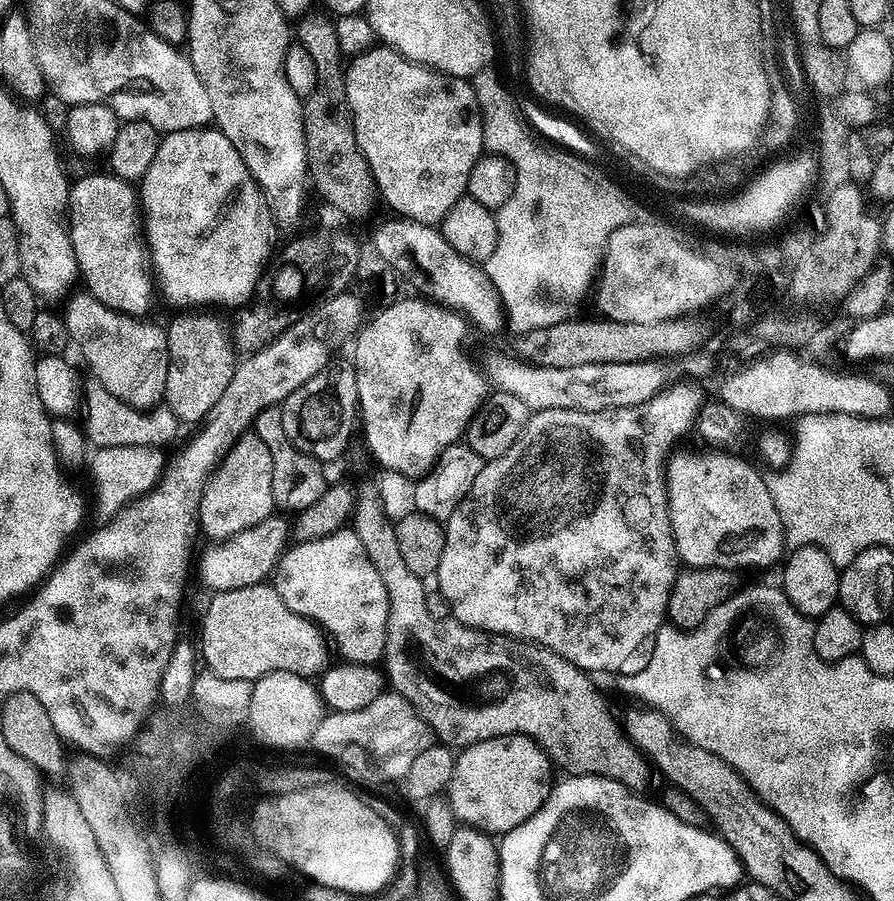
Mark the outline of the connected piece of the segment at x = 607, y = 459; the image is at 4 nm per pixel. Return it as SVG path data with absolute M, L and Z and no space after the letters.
M680 383L669 385L663 392L638 406L593 412L551 408L529 415L522 434L518 434L518 442L514 442L506 454L484 463L478 478L474 478L474 486L470 486L466 498L462 498L454 514L450 514L444 524L442 562L438 562L434 580L437 580L435 583L438 589L449 600L449 609L455 619L471 628L532 641L561 655L566 662L587 674L618 671L644 643L645 647L655 637L665 623L668 595L671 594L678 573L676 543L670 526L666 465L673 451L672 443L693 429L696 417L706 402L706 397L692 385L695 383Z

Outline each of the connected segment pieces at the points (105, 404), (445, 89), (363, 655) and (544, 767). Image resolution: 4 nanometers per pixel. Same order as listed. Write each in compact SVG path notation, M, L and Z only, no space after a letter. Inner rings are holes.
M92 382L90 384L82 396L82 410L84 406L82 426L85 430L85 439L93 447L99 449L112 446L148 445L162 448L166 446L166 443L172 441L180 430L180 423L176 419L176 415L167 405L158 404L146 411L137 405L121 402L100 383Z
M373 46L364 52L359 52L357 56L351 57L344 69L344 77L346 78L348 109L352 111L352 129L356 135L360 153L366 158L372 171L379 199L381 201L384 199L396 211L393 213L397 217L433 226L439 225L450 210L450 206L454 206L454 202L458 202L467 193L470 170L474 170L474 162L478 162L478 158L485 151L480 107L471 83L467 79L458 76L445 76L443 72L437 72L434 68L416 64L412 60L407 60L402 53L395 52L387 46Z
M341 530L317 540L296 542L280 557L274 573L274 586L278 590L278 598L294 614L305 616L313 624L319 624L330 637L331 643L341 652L343 659L350 664L375 665L376 659L383 657L384 643L388 640L388 595L386 586L382 586L382 578L374 566L358 534L354 530Z
M528 735L492 737L465 747L446 789L457 821L489 834L514 830L546 802L554 787L552 766L549 753Z

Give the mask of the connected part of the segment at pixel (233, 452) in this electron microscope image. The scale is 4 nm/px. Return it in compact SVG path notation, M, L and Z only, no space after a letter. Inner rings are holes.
M255 434L238 437L204 485L198 505L199 531L201 528L209 536L209 541L221 542L273 515L276 508L273 482L274 462L270 462L270 450L266 450L266 442L262 442L262 438Z

